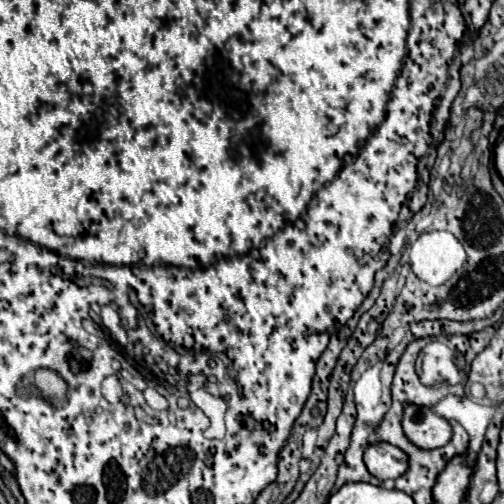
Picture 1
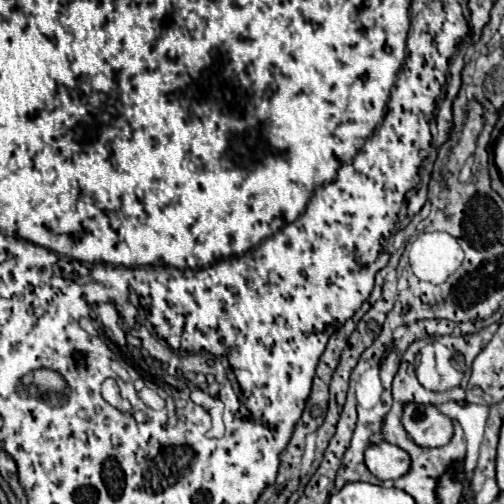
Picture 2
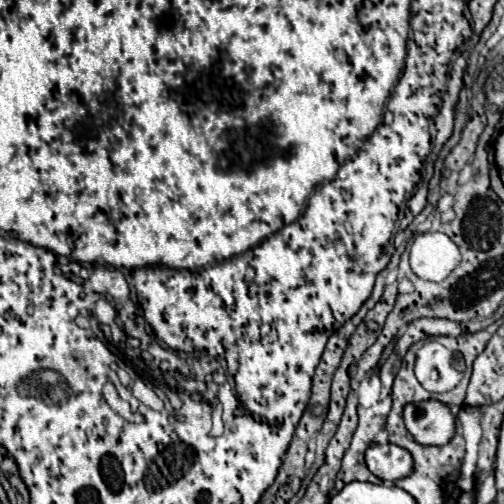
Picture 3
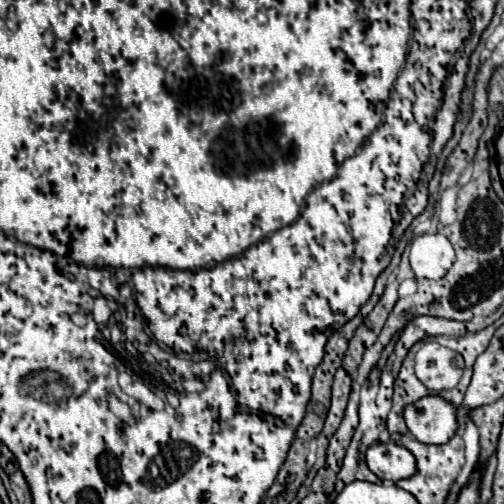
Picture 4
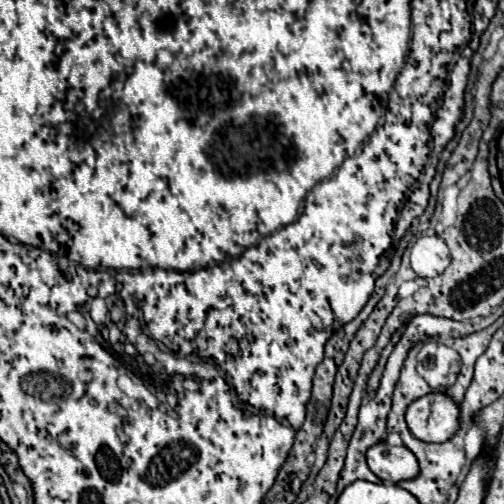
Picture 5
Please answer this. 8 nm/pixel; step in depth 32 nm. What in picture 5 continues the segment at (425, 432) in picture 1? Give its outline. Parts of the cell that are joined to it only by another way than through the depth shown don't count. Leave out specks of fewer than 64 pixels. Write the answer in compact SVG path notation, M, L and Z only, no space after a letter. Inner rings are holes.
M432 392L412 402L406 410L410 432L422 442L448 442L458 430L458 404L442 392Z

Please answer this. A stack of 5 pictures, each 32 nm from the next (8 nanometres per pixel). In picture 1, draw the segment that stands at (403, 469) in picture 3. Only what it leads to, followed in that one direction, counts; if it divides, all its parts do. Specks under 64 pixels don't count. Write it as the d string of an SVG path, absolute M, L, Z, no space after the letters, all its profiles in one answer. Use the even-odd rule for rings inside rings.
M376 442L366 448L364 464L372 476L378 480L388 480L398 478L406 472L408 456L388 442Z

